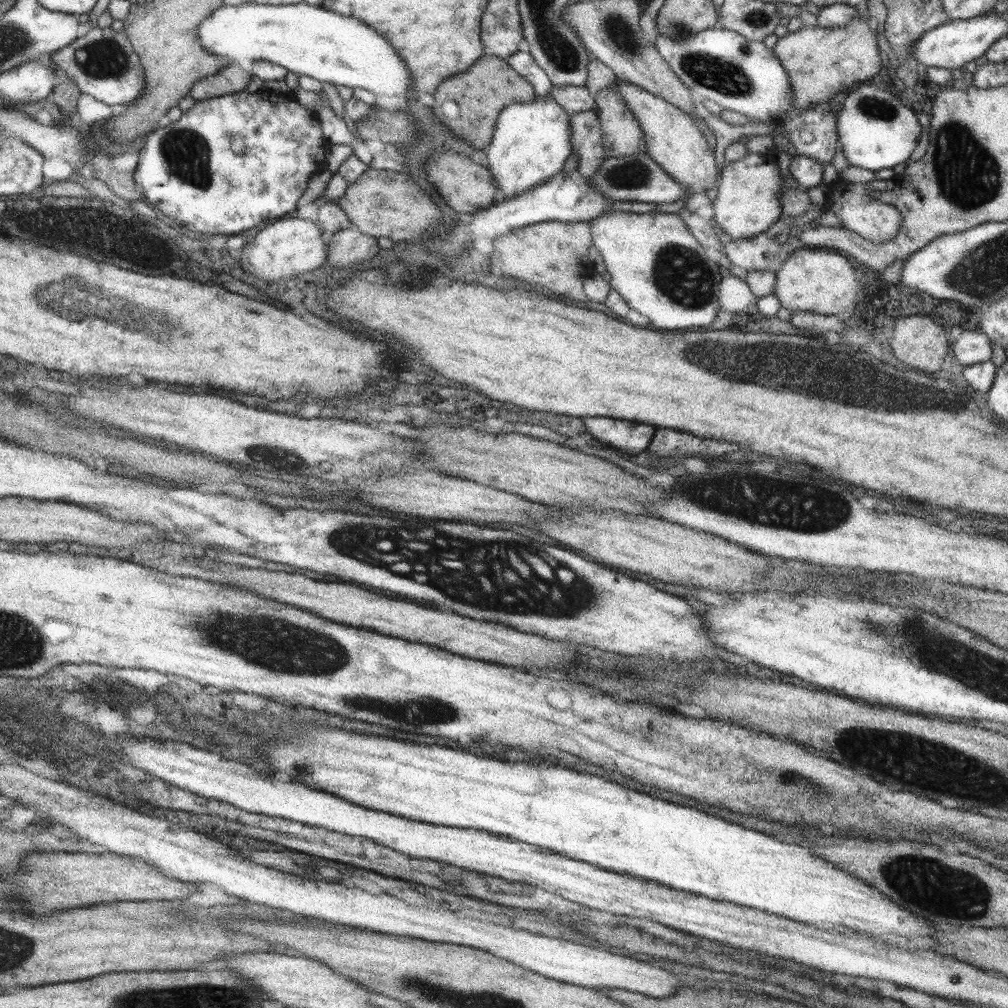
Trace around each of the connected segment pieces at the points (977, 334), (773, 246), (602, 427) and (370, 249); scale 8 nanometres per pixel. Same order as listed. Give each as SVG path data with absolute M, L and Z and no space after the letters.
M962 330L957 340L951 344L951 352L963 366L985 362L991 356L991 343L980 330Z
M765 233L747 239L725 239L723 251L731 265L745 271L770 269L777 265L781 254L778 243Z
M585 418L583 420L589 435L609 448L623 450L627 454L639 454L647 448L655 428L647 424L635 424L627 420L611 420L611 418Z
M354 224L337 233L327 235L324 243L326 262L337 268L347 268L357 262L367 262L379 250L377 239L359 233Z

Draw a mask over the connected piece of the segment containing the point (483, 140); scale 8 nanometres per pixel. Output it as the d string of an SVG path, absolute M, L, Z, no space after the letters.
M485 55L475 60L465 72L443 79L432 96L439 104L445 100L457 102L459 116L453 120L447 120L447 118L443 120L441 117L440 122L453 136L464 140L471 148L477 150L487 146L496 118L504 106L533 101L535 98L533 87L521 78L504 59Z

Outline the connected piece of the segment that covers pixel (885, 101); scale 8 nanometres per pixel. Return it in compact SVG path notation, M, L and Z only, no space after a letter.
M862 84L855 90L850 90L835 117L835 130L842 159L851 166L874 171L908 162L921 134L916 113L876 85Z

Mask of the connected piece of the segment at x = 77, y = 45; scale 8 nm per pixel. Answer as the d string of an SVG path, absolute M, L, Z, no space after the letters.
M91 26L83 37L77 37L63 48L50 53L50 62L57 72L63 72L74 82L80 93L88 94L107 106L126 106L139 96L144 87L143 69L128 40L129 37L121 30L112 30L110 26Z

